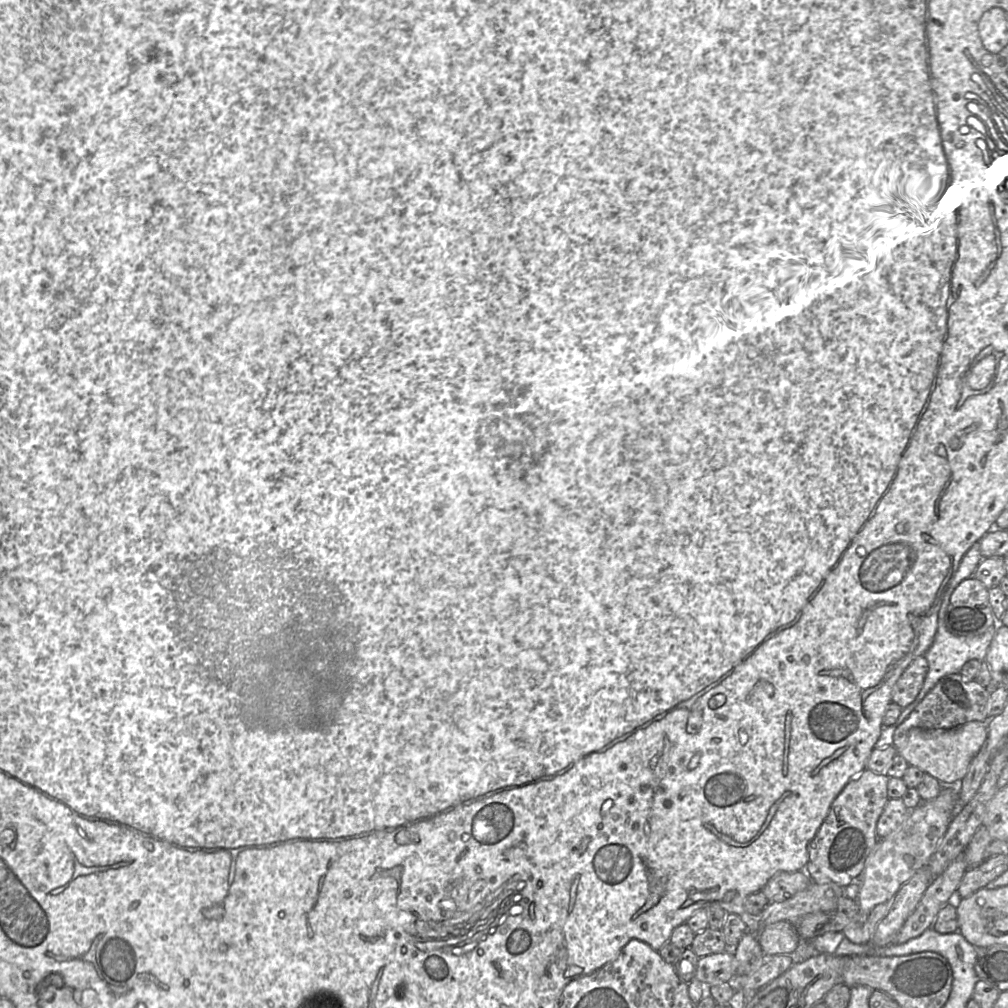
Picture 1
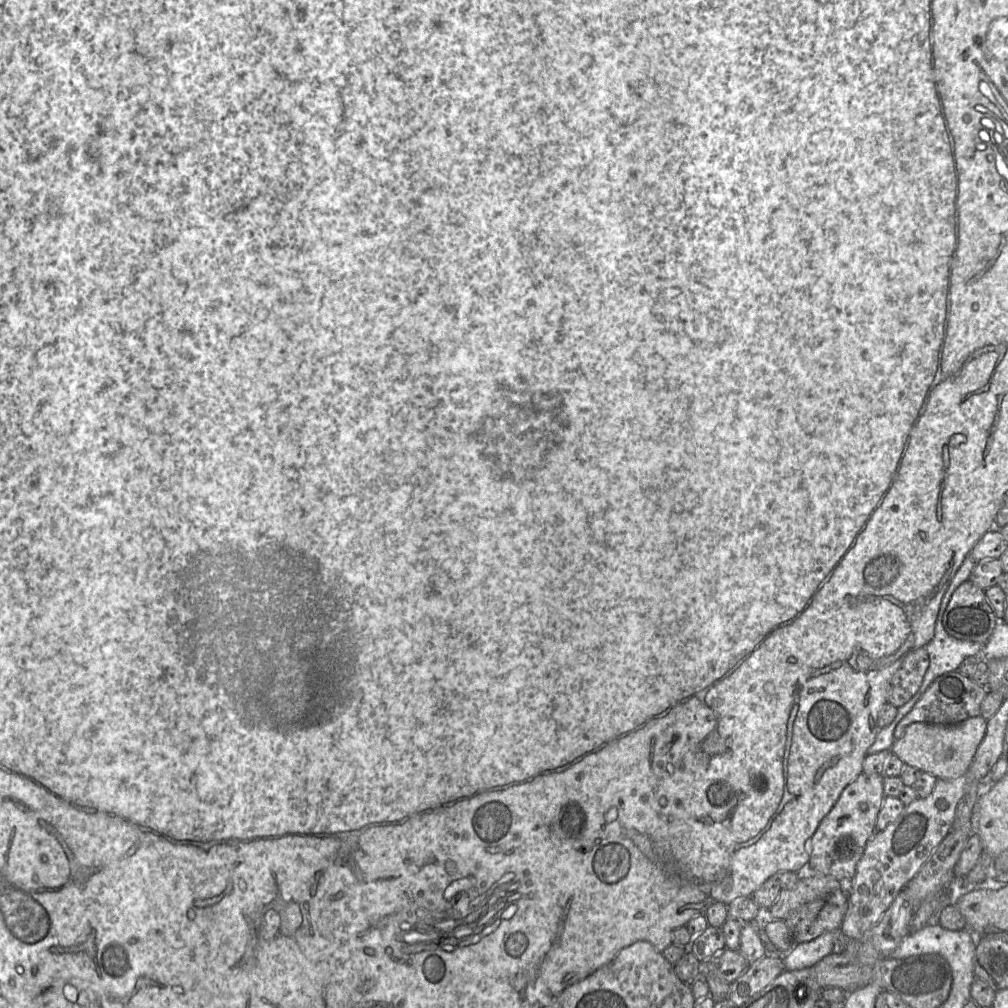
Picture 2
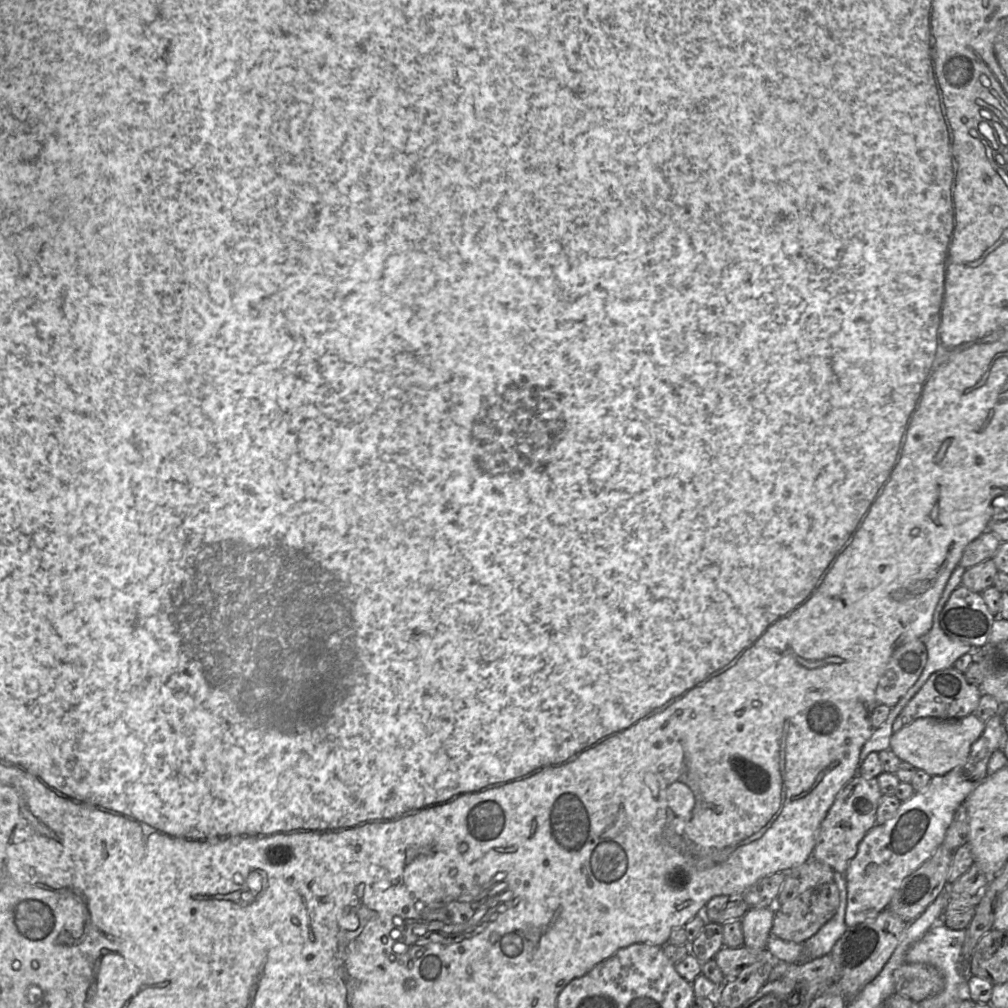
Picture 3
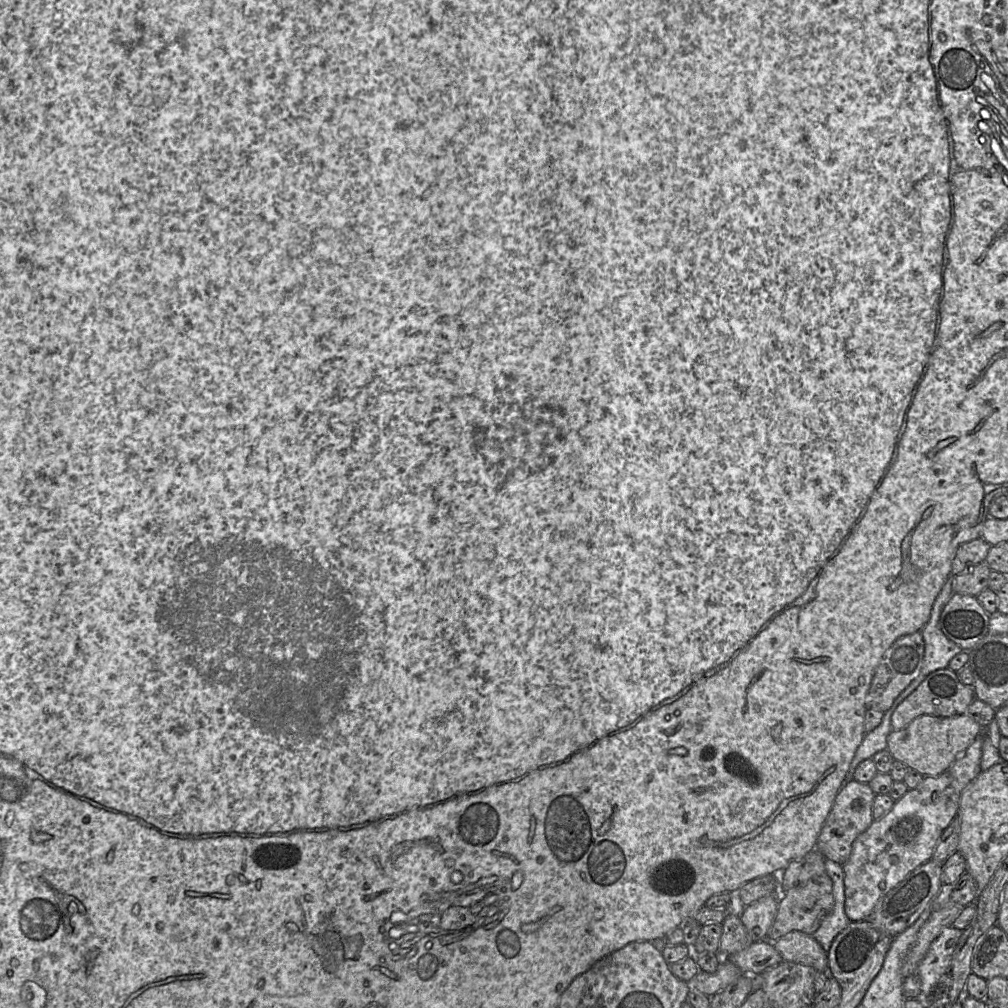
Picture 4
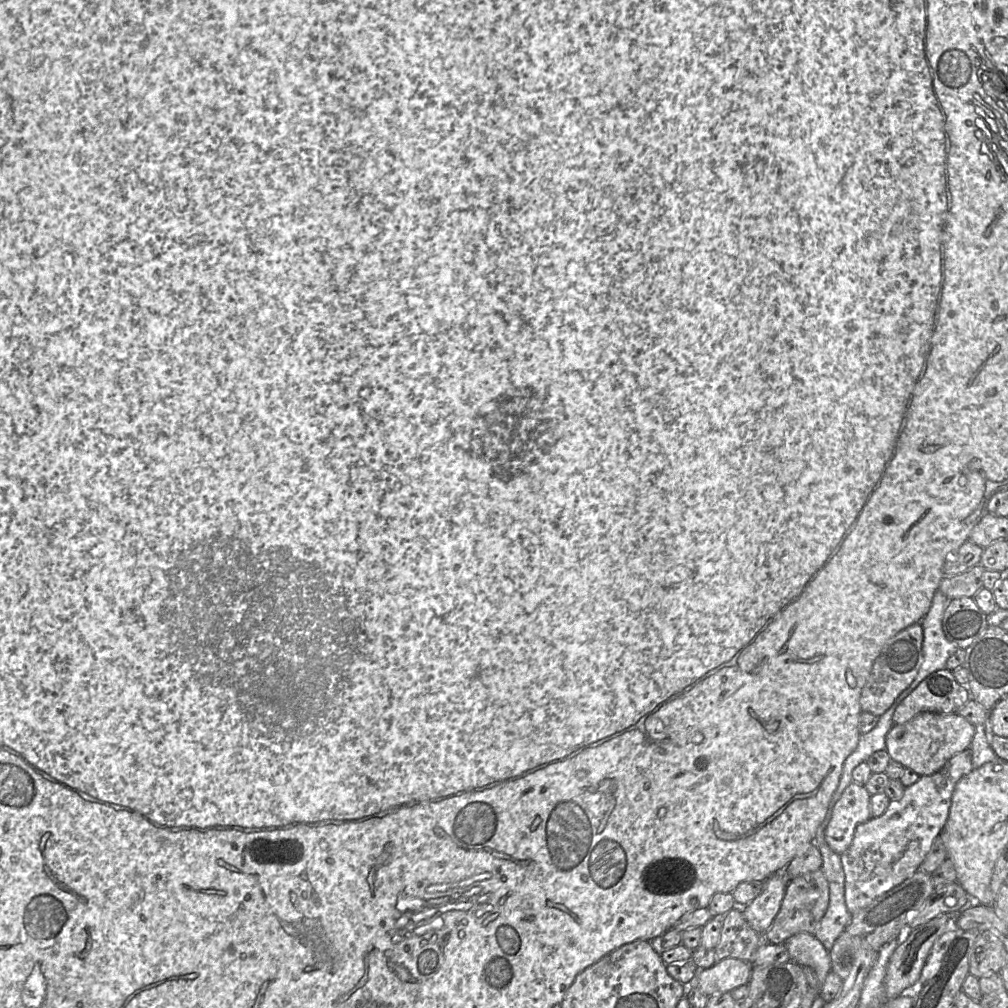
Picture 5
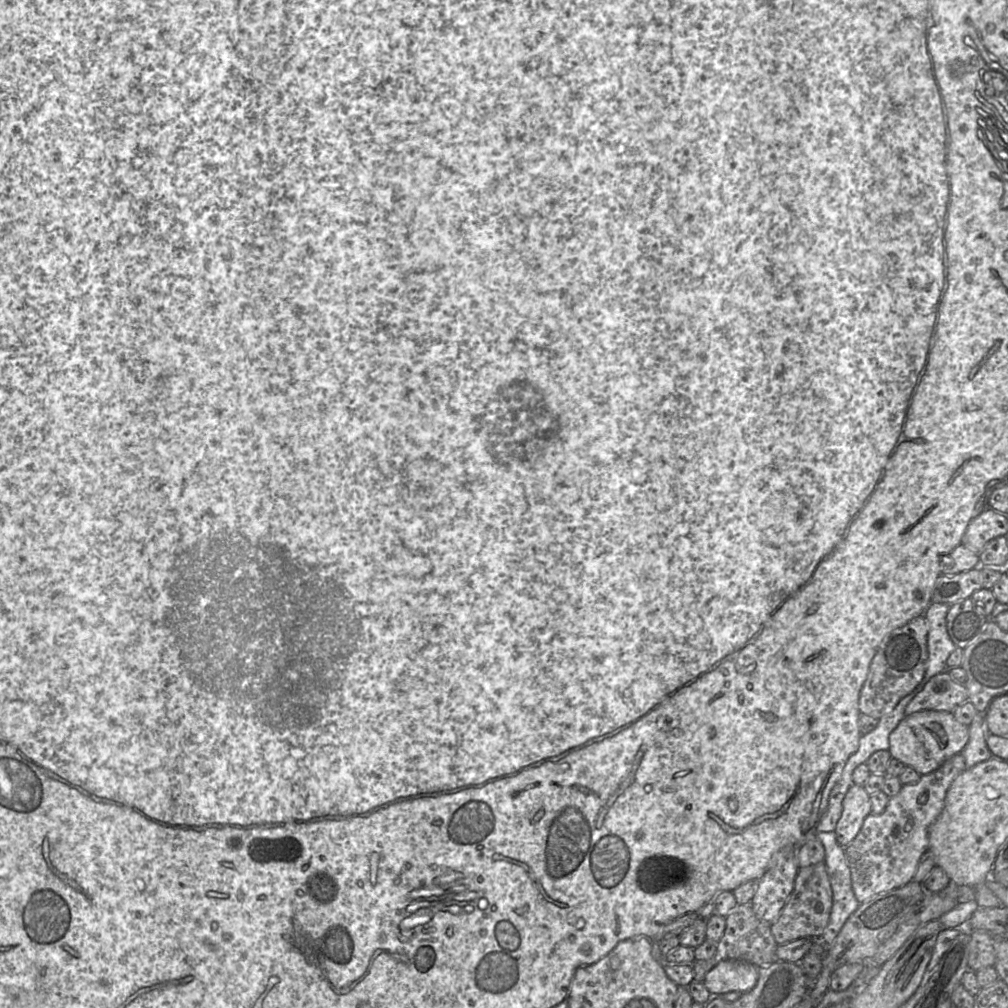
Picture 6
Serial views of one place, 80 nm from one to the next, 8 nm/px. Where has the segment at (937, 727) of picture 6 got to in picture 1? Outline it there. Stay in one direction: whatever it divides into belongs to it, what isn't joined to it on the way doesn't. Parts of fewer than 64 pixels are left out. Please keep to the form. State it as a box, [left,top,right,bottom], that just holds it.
[897,721,987,785]

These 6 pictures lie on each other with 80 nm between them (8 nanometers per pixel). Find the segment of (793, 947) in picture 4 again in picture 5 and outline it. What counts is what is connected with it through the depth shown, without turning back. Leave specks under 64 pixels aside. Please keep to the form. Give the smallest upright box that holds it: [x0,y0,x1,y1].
[784,933,831,990]

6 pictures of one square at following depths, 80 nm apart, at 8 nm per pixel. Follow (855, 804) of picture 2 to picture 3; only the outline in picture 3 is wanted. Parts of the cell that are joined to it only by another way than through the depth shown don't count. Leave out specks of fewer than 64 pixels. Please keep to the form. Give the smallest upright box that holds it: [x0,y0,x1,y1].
[811,774,881,874]

